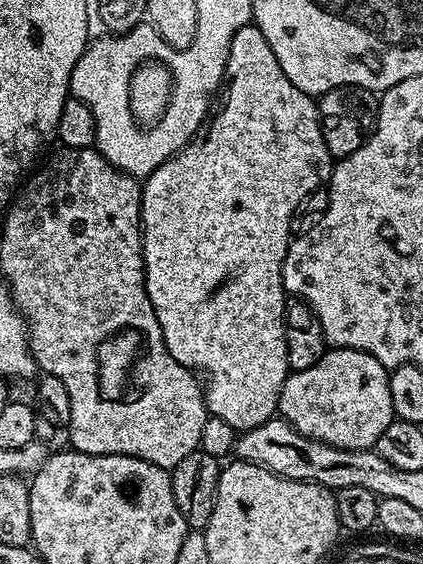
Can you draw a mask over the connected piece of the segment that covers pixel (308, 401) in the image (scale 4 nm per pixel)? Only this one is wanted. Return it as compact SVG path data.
M331 347L317 361L317 365L309 365L309 369L291 371L285 385L281 389L278 414L291 424L297 433L310 439L321 441L325 445L333 445L337 449L353 449L354 451L370 451L374 448L377 437L385 433L385 429L395 418L393 397L389 397L388 368L364 351L348 347Z

